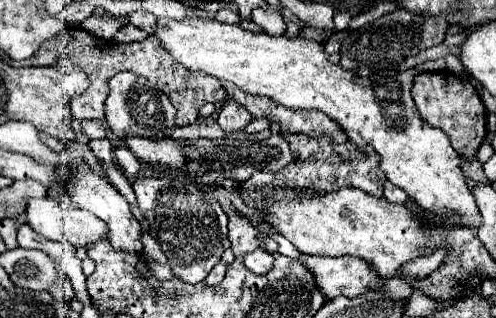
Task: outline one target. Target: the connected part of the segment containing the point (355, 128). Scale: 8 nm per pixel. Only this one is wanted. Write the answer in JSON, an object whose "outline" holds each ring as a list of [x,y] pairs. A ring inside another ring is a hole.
{"outline":[[[200,17],[184,21],[158,19],[154,35],[190,71],[204,71],[216,79],[232,81],[246,93],[270,97],[288,109],[316,109],[326,113],[358,147],[372,145],[376,149],[388,181],[404,189],[418,207],[448,217],[460,227],[480,227],[476,199],[462,175],[462,157],[452,149],[442,129],[430,127],[420,117],[410,95],[414,75],[422,71],[444,71],[444,57],[402,73],[370,67],[352,71],[330,63],[318,41],[306,37],[272,37],[268,33],[254,35],[238,25]]]}

